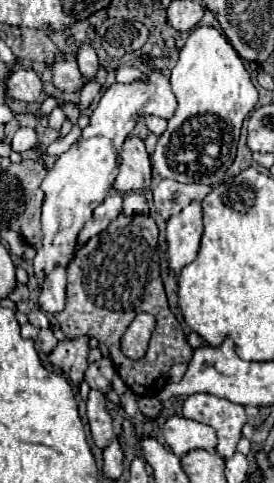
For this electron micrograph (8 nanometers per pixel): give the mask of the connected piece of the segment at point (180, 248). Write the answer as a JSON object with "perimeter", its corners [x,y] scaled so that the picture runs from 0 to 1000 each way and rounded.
{"perimeter":[[[697,416],[653,445],[609,458],[609,520],[617,545],[639,565],[690,549],[726,524],[726,499],[741,482],[734,416]]]}

